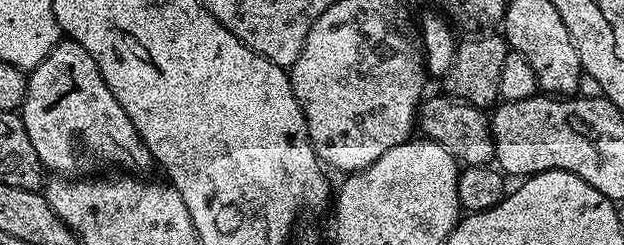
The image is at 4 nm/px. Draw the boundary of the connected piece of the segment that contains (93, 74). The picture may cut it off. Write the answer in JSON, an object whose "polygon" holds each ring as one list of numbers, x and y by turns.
{"polygon":[[63,38,29,72,26,81,24,101,20,108,22,124,28,133,28,141,32,141,32,149,36,149,36,157,41,161,47,172,58,177,90,177,101,167,110,167,115,163,123,167,126,173,146,173,149,167,155,166,154,158,150,156,150,150,144,145,144,141,138,136,138,131,132,125,128,113,112,97,104,77,98,72,96,61,80,44,72,38]]}

